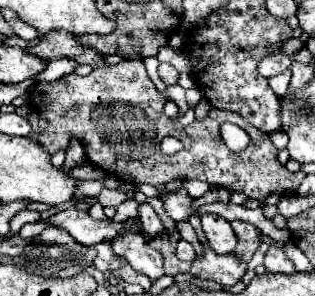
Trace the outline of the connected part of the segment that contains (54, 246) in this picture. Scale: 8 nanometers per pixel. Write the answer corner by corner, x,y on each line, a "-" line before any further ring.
46,228
24,248
24,268
44,278
70,278
92,266
96,250
78,244
68,232

